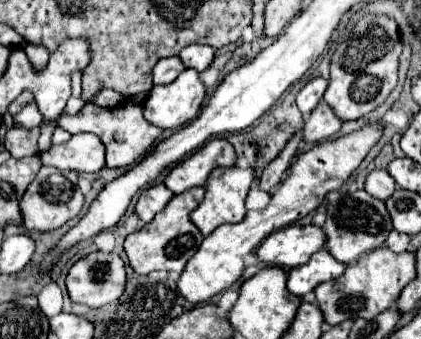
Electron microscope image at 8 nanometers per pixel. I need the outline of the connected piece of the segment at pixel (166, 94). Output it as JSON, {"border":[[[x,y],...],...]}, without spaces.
{"border":[[[186,68],[172,84],[154,86],[144,100],[144,118],[162,130],[192,122],[206,98],[198,70]]]}

